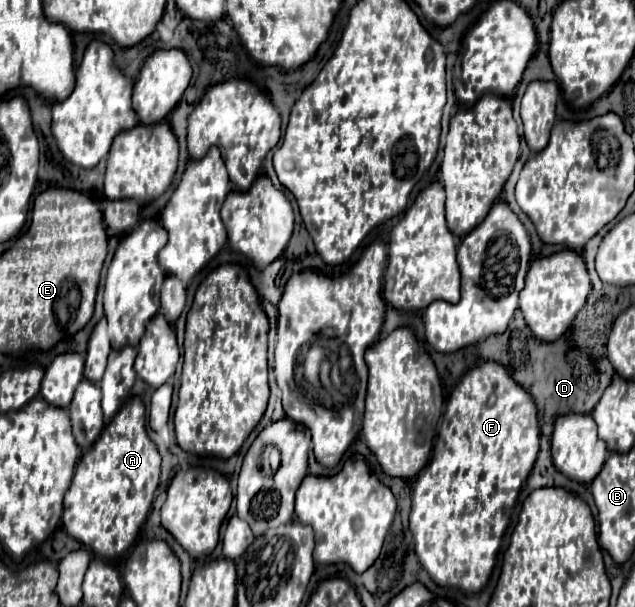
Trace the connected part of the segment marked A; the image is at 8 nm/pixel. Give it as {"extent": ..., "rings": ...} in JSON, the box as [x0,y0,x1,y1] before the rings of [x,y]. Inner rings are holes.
{"extent":[62,397,160,559],"rings":[[[130,397],[76,465],[72,485],[64,497],[62,521],[68,535],[78,539],[82,545],[90,547],[96,555],[104,559],[120,555],[122,551],[130,549],[132,543],[136,541],[138,531],[152,509],[154,491],[158,483],[160,483],[160,453],[146,433],[146,409],[140,397]]]}

